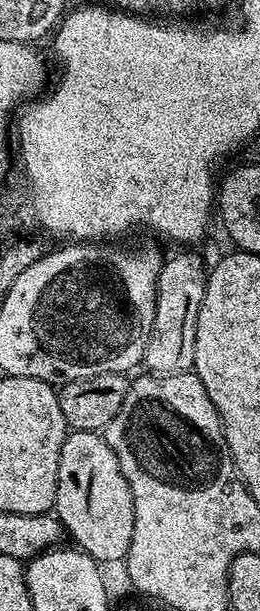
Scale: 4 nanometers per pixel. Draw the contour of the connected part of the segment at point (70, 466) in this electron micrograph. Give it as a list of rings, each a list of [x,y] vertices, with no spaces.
[[[73,431],[66,436],[59,455],[55,515],[65,524],[66,534],[77,540],[76,548],[93,558],[94,561],[121,563],[129,556],[131,535],[135,531],[135,503],[131,495],[131,487],[119,467],[119,459],[115,459],[115,451],[111,451],[111,447],[100,432],[79,433]]]

